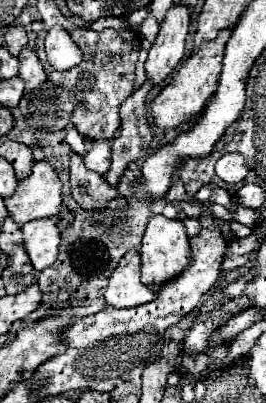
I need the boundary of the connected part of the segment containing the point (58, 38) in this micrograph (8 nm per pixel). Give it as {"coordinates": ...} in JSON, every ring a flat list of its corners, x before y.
{"coordinates":[[60,25,52,27,46,35,46,55,48,63,58,71,72,69,82,61,80,47,74,43,70,33]]}

